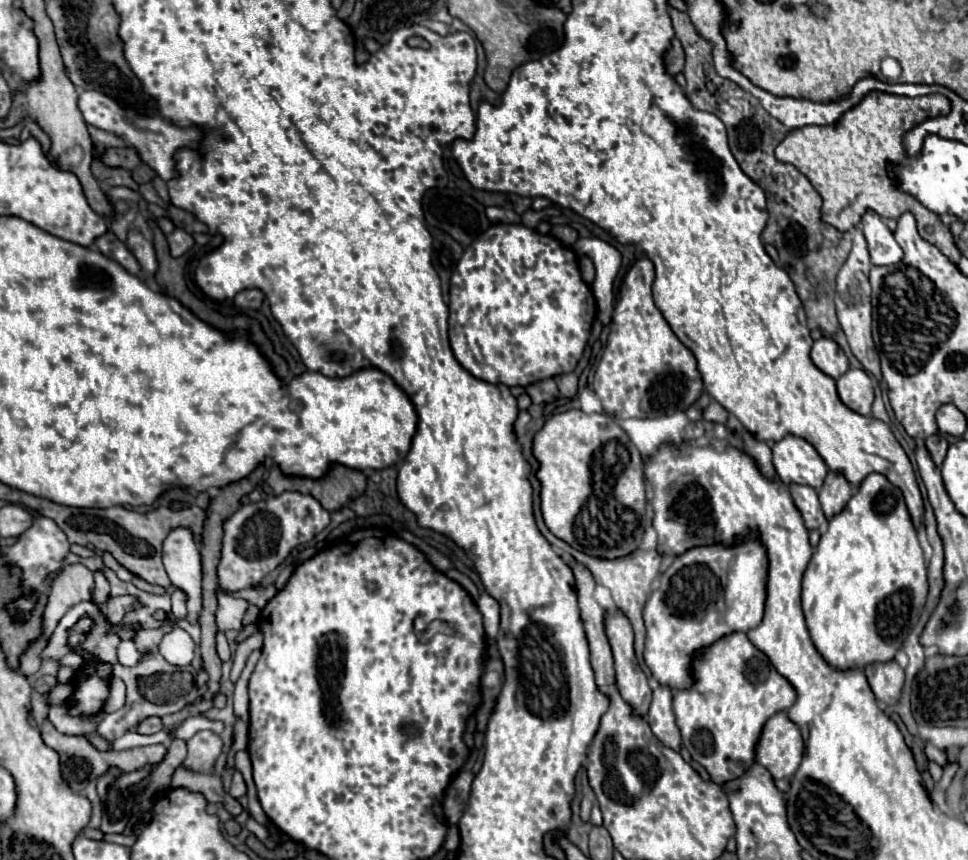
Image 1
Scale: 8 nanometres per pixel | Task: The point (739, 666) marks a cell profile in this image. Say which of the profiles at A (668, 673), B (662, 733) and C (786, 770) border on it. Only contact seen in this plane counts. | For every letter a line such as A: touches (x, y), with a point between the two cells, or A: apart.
A: touches (704, 648)
B: touches (675, 720)
C: touches (762, 731)

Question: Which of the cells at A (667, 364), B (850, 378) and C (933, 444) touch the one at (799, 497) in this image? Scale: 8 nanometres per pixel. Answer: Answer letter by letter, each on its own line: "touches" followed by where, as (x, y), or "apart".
A: apart
B: apart
C: apart

